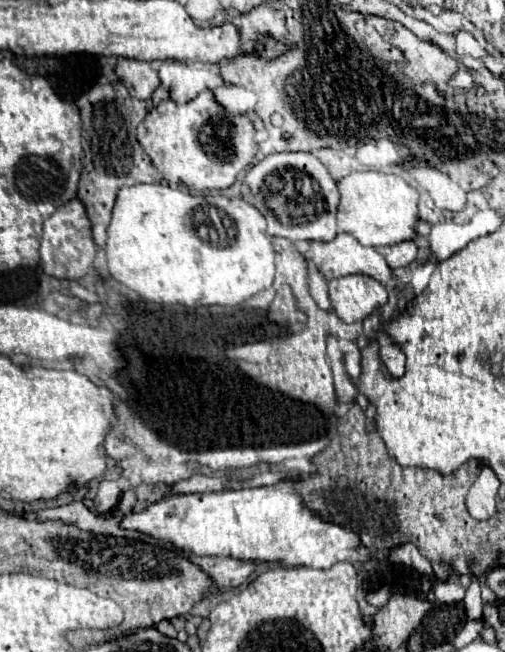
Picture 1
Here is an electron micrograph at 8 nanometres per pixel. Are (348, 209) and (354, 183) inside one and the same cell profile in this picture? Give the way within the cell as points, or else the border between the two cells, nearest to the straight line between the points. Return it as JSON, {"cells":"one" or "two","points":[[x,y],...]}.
{"cells":"one","points":[[353,196]]}

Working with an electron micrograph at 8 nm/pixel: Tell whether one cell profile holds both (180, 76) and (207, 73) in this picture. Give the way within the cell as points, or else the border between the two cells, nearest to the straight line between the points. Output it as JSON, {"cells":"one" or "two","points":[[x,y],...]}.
{"cells":"one","points":[[194,75]]}

